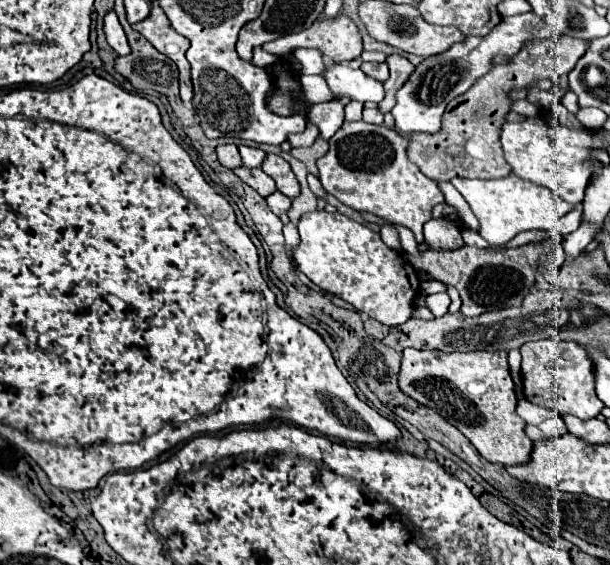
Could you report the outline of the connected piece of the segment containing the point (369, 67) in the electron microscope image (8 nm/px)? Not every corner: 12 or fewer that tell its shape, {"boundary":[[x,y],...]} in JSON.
{"boundary":[[363,63],[361,71],[381,83],[389,79],[385,63]]}

